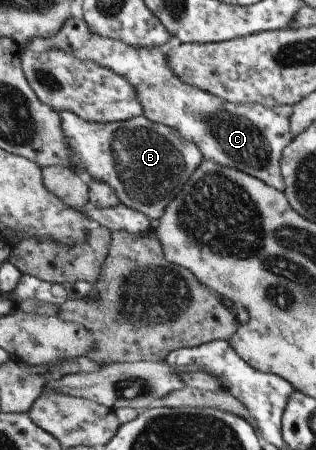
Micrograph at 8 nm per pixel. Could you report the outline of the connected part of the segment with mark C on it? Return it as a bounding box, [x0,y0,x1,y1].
[26,17,293,192]

